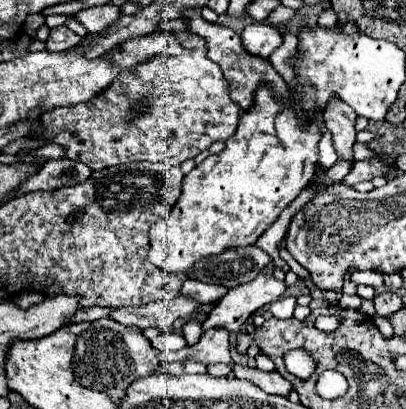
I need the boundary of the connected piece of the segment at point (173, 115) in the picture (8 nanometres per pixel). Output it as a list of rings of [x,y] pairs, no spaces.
[[[193,32],[175,34],[191,54],[183,56],[157,56],[137,68],[123,70],[113,84],[89,102],[75,106],[59,106],[41,116],[43,134],[39,138],[49,138],[55,144],[65,146],[67,158],[87,164],[91,170],[101,170],[109,166],[121,166],[131,162],[165,162],[179,166],[185,160],[197,156],[197,152],[207,150],[217,140],[229,140],[237,130],[241,106],[231,100],[229,82],[221,74],[221,66],[207,56],[205,40]]]

